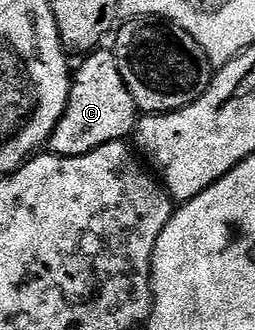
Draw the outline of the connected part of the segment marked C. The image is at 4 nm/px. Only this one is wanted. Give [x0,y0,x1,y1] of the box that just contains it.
[49,49,141,157]

